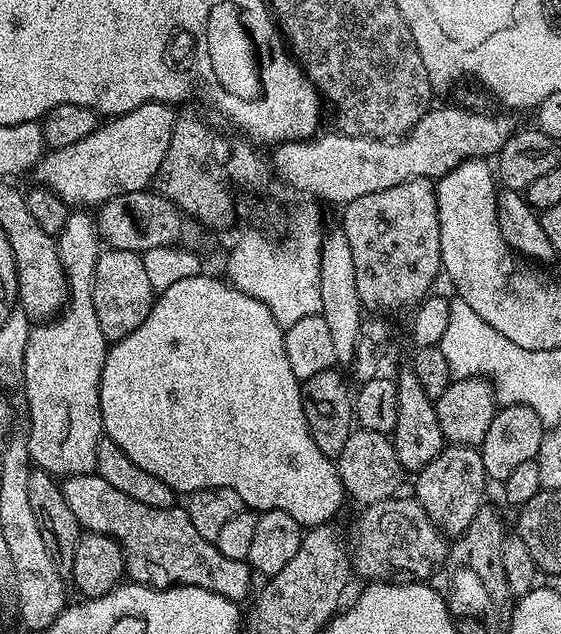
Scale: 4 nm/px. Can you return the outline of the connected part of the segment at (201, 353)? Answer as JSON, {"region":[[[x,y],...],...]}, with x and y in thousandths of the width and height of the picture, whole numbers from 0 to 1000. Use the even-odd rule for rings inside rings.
{"region":[[[371,431],[335,437],[326,443],[310,445],[301,456],[278,464],[276,476],[266,487],[266,500],[230,525],[230,532],[212,535],[196,543],[191,568],[180,588],[176,609],[176,637],[180,639],[180,664],[184,685],[212,703],[216,715],[230,721],[244,740],[258,740],[258,746],[273,746],[280,759],[294,759],[301,771],[314,778],[339,778],[373,771],[374,768],[406,768],[422,778],[428,795],[456,809],[471,806],[512,806],[535,833],[563,831],[574,825],[588,825],[597,811],[611,800],[615,776],[604,751],[602,735],[586,721],[565,708],[565,699],[551,683],[551,670],[540,644],[540,614],[537,599],[522,588],[515,576],[515,563],[508,563],[506,517],[487,506],[487,494],[465,475],[430,462],[410,445],[396,438],[381,440]]]}

